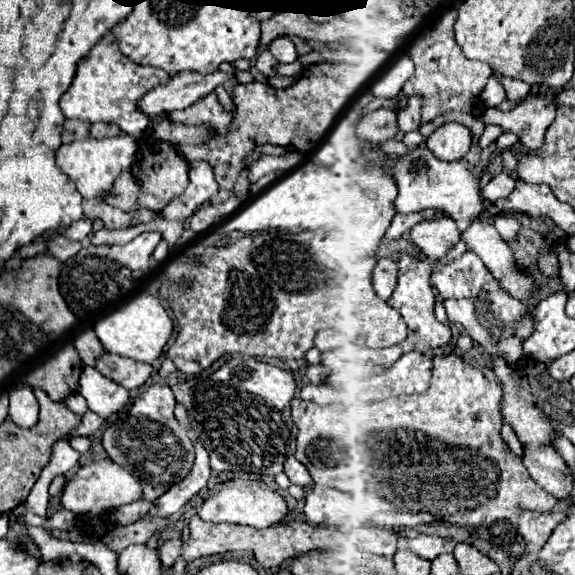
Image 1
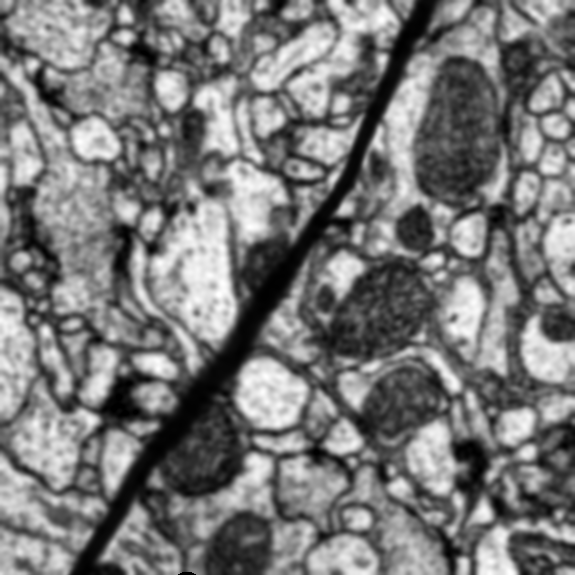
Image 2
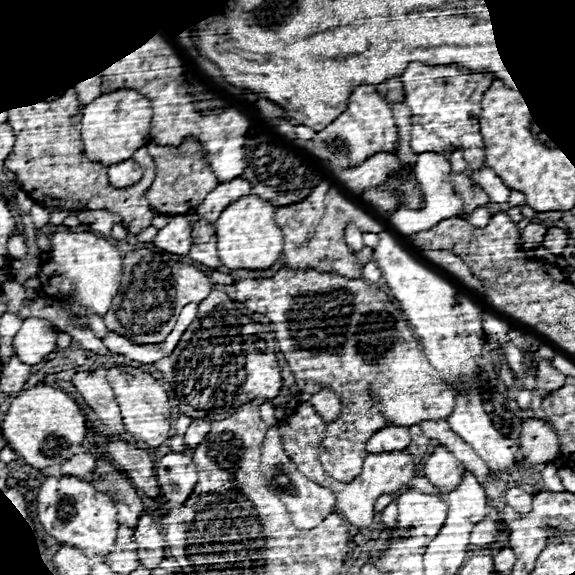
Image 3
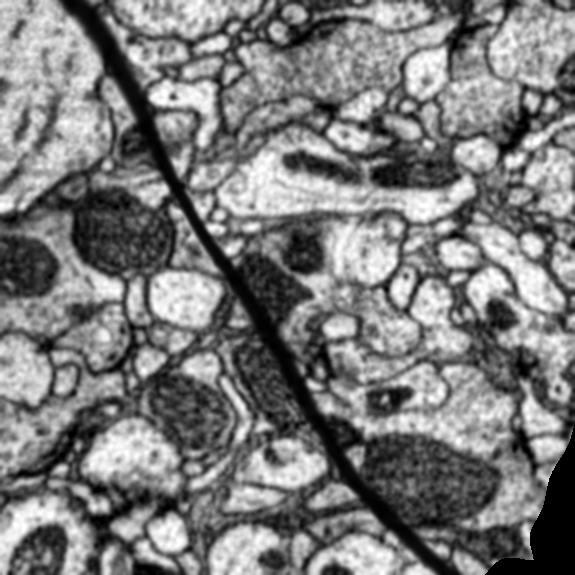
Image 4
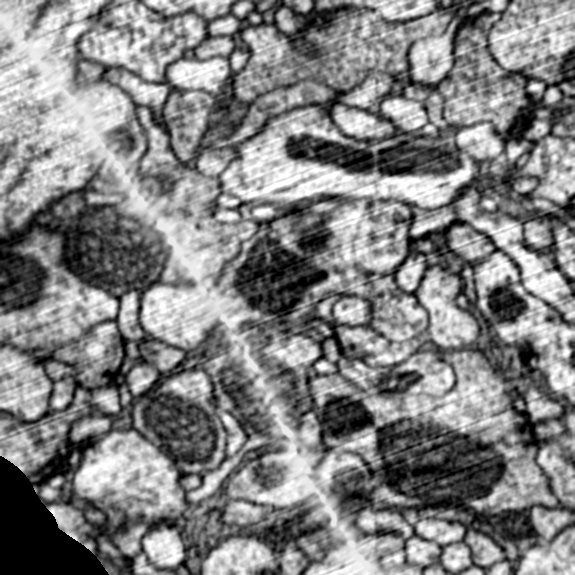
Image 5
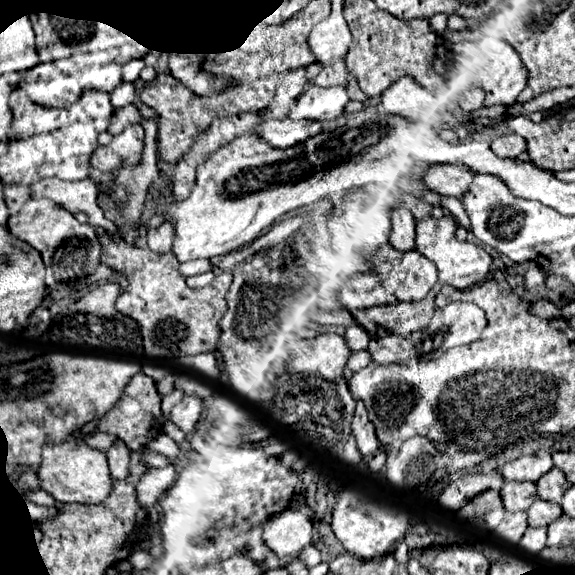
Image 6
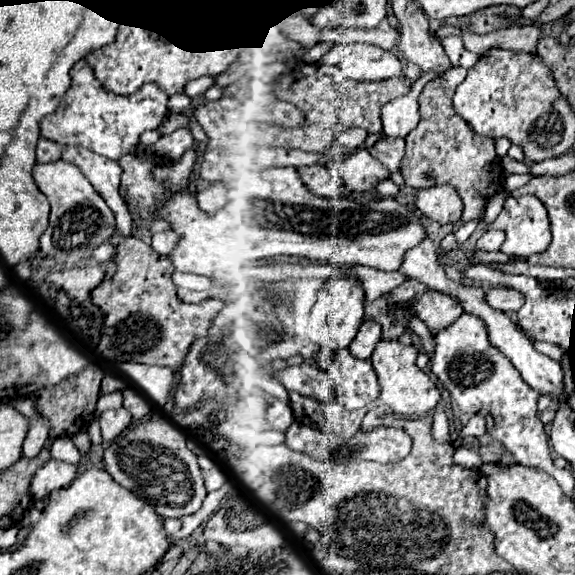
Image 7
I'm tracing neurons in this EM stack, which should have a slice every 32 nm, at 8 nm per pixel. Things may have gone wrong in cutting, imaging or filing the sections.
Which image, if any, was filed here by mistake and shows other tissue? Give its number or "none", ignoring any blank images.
none

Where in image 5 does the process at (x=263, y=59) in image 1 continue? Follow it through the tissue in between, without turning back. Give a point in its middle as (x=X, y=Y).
(x=286, y=21)

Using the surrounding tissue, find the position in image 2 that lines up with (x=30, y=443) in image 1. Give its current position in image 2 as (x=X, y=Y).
(x=387, y=518)

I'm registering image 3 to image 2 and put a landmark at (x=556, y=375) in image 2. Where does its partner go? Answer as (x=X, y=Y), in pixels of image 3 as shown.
(x=30, y=403)

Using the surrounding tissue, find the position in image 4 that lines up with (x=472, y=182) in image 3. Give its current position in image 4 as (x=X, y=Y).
(x=195, y=63)

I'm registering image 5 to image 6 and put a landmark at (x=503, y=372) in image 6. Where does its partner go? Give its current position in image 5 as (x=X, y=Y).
(x=453, y=435)

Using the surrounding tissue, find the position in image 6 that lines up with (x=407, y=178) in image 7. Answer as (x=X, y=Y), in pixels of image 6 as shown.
(x=363, y=90)

